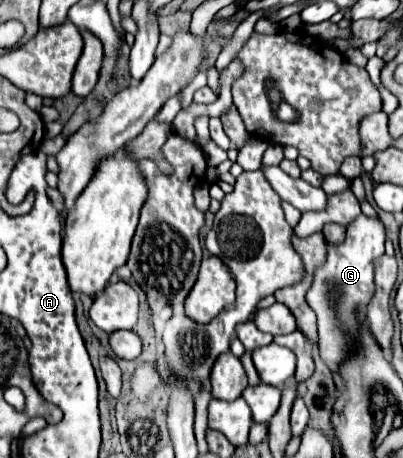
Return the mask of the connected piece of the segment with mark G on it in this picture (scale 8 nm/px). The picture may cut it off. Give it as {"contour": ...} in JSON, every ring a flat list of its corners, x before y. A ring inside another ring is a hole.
{"contour":[[362,214,346,228,346,238,342,244,328,242,326,262,314,270,314,278,306,294,306,302,318,318,320,358,334,374,338,374,338,368,346,360,350,360,360,348,358,334,362,324,358,318,358,310,368,306,374,296,376,290,374,260,384,256,384,240,386,240,386,232,382,222,378,218,368,218]]}

